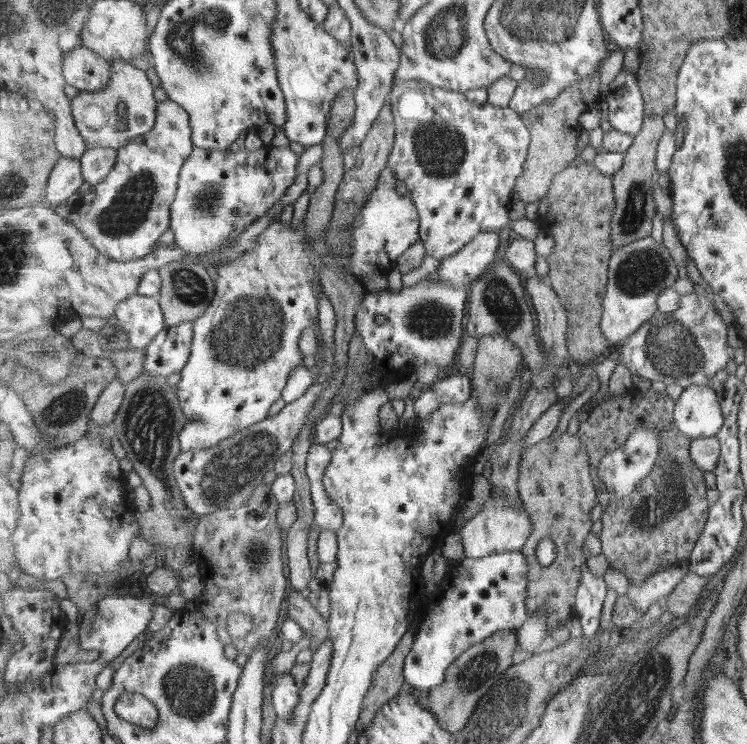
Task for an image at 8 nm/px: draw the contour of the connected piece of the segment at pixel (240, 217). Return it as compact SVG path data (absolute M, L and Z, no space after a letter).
M195 146L181 171L176 201L172 204L170 228L175 234L175 246L179 246L194 258L198 254L209 254L228 247L233 239L243 234L253 222L265 216L273 205L277 205L287 189L295 188L299 164L300 158L288 147L266 146L259 151L245 148L231 152L229 149L212 150Z

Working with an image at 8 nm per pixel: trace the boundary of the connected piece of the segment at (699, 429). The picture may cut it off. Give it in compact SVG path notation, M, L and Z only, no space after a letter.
M711 384L684 388L676 400L674 417L679 430L692 440L715 437L725 422L720 395Z

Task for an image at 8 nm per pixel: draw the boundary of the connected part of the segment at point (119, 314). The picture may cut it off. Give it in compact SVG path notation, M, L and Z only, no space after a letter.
M130 296L120 302L112 319L119 322L133 349L147 349L167 327L159 296Z

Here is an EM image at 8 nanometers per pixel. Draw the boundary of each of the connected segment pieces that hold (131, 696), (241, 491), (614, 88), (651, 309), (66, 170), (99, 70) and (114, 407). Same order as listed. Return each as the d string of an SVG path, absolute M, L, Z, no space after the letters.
M122 693L116 701L116 713L121 718L145 728L154 728L157 725L157 707L139 693Z
M323 290L317 294L319 301L319 322L323 342L325 342L325 353L323 353L324 366L321 373L317 375L315 383L310 389L295 402L287 403L275 416L267 417L263 422L245 428L228 440L220 442L219 446L213 448L213 462L205 468L205 478L203 478L203 492L207 496L207 502L211 500L217 511L239 509L246 507L250 498L256 493L256 489L263 483L263 476L275 468L275 462L290 450L295 442L299 431L303 430L309 412L313 410L315 400L319 394L325 390L325 384L329 384L331 374L333 374L333 362L335 362L335 310L328 304Z
M629 70L621 71L606 93L608 120L613 128L634 138L644 125L644 96L638 78Z
M652 237L636 240L612 251L601 328L614 347L623 344L631 334L656 316L660 310L658 298L661 293L675 287L681 277L676 261L667 246Z
M62 157L50 174L46 204L51 208L72 203L79 188L85 184L82 161Z
M79 47L65 57L65 81L79 91L100 91L111 84L111 68L111 60Z
M115 377L109 388L100 394L100 400L92 410L91 424L103 426L113 423L116 414L120 411L126 395L123 382Z

